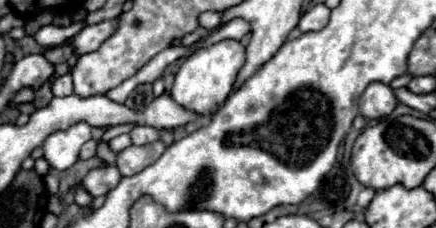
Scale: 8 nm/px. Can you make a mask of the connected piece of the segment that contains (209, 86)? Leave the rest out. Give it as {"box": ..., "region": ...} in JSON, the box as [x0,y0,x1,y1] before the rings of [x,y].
{"box":[171,40,245,114],"region":[[[221,40],[217,44],[205,46],[195,50],[191,56],[185,58],[181,68],[175,74],[175,82],[171,88],[171,98],[185,106],[187,110],[193,110],[197,114],[211,114],[219,102],[223,102],[231,90],[235,76],[239,68],[245,62],[245,48],[239,40]]]}

